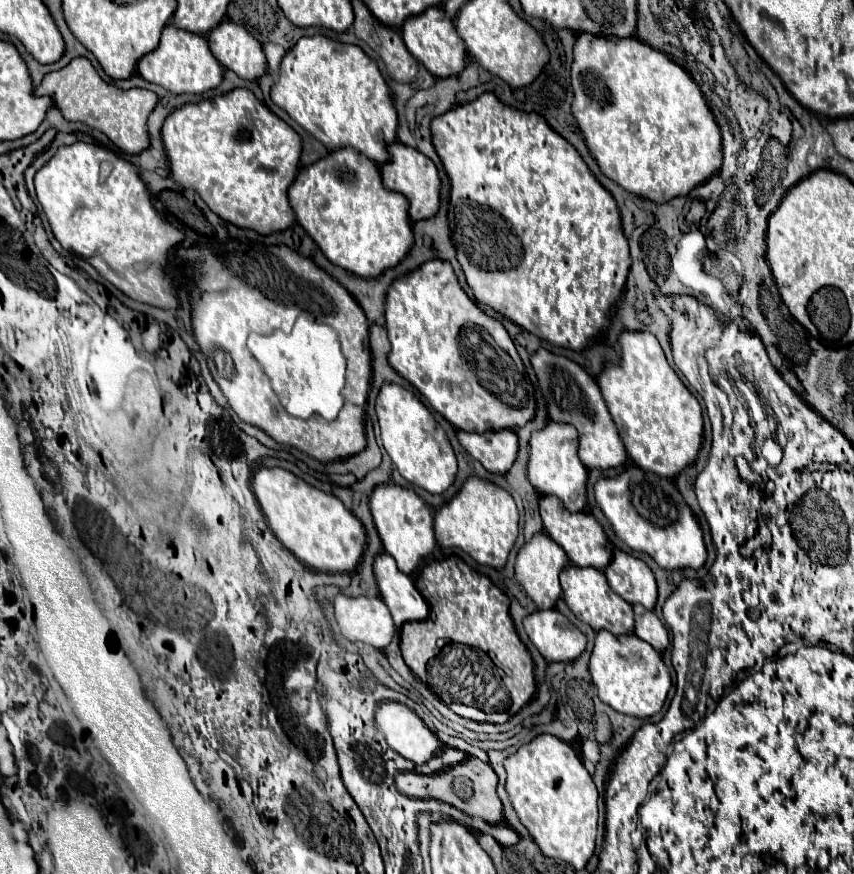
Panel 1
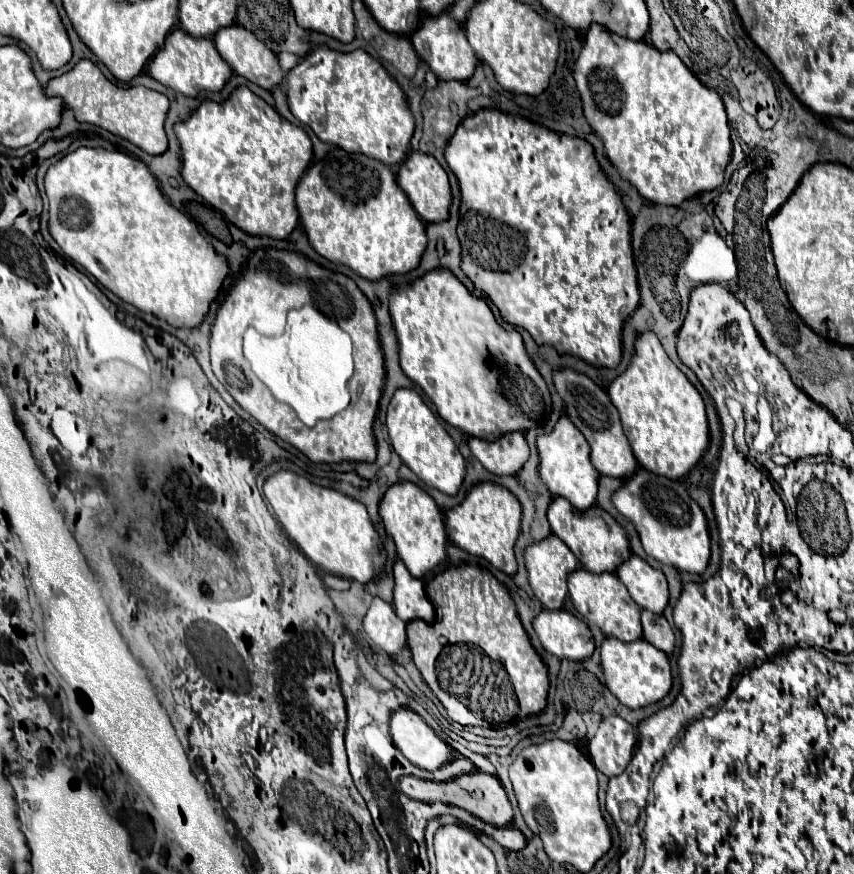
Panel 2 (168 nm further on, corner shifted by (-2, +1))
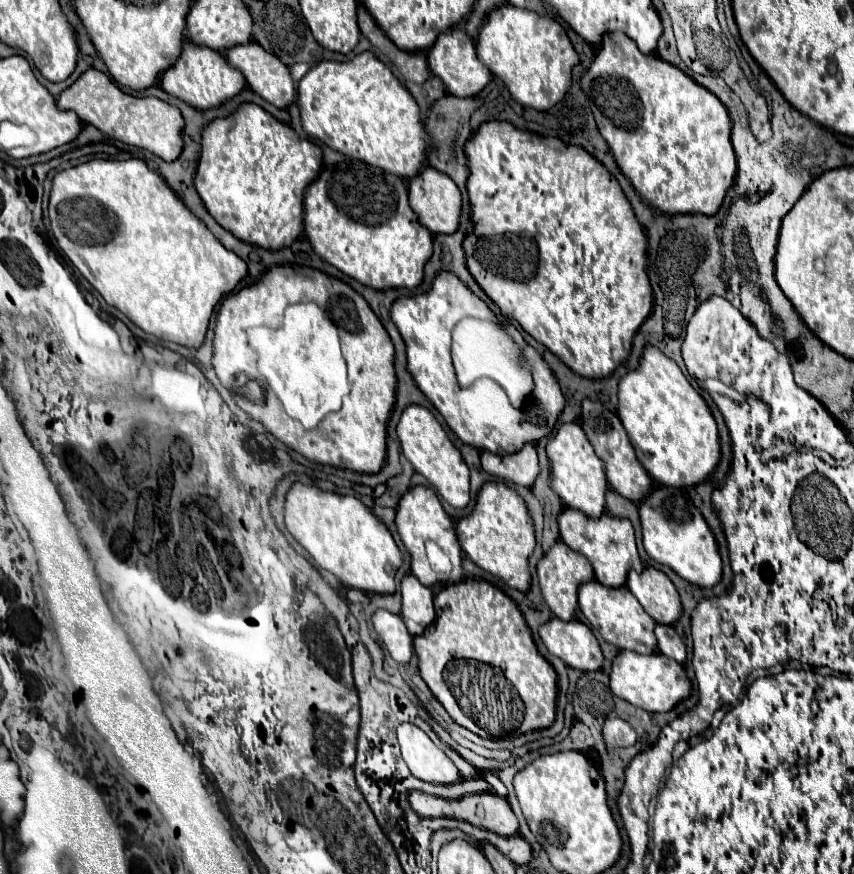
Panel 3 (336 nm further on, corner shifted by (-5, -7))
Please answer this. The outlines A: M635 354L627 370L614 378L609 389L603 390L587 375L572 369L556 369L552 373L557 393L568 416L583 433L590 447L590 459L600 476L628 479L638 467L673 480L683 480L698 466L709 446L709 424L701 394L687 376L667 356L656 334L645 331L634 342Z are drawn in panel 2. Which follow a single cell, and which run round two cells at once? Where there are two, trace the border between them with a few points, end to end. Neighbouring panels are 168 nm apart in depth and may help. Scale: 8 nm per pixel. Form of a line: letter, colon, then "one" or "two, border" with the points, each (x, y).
A: two, border (607, 391), (608, 398), (617, 410), (623, 433), (627, 438), (632, 454), (639, 465)

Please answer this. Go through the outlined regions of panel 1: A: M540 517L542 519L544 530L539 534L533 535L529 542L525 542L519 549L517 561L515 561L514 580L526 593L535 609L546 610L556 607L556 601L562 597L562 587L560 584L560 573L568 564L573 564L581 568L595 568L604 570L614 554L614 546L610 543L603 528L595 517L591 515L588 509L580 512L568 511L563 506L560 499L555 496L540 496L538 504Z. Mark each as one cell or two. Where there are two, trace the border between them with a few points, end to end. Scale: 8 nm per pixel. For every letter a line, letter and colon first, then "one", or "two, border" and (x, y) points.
A: two, border (543, 531), (564, 550), (570, 563)

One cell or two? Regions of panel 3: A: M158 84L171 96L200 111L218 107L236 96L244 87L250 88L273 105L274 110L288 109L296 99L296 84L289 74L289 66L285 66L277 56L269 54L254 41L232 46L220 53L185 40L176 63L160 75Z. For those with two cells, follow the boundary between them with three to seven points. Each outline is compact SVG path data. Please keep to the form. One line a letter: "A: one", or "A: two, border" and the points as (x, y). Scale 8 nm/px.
A: two, border (224, 53), (227, 61), (242, 74), (247, 86)

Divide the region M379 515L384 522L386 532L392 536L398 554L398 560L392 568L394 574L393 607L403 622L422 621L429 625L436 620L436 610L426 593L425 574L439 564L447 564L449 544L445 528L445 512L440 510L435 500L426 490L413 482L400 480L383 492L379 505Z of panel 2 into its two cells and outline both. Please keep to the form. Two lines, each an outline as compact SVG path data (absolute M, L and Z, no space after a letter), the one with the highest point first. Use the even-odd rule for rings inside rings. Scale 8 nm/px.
M398 481L383 492L379 515L386 532L392 536L398 558L403 560L413 577L425 579L425 574L431 568L435 571L439 564L447 564L449 541L444 521L445 512L440 510L426 490L413 482Z
M398 559L392 568L394 574L393 607L403 622L422 621L429 625L436 620L436 610L426 593L426 582L409 573L403 560Z

